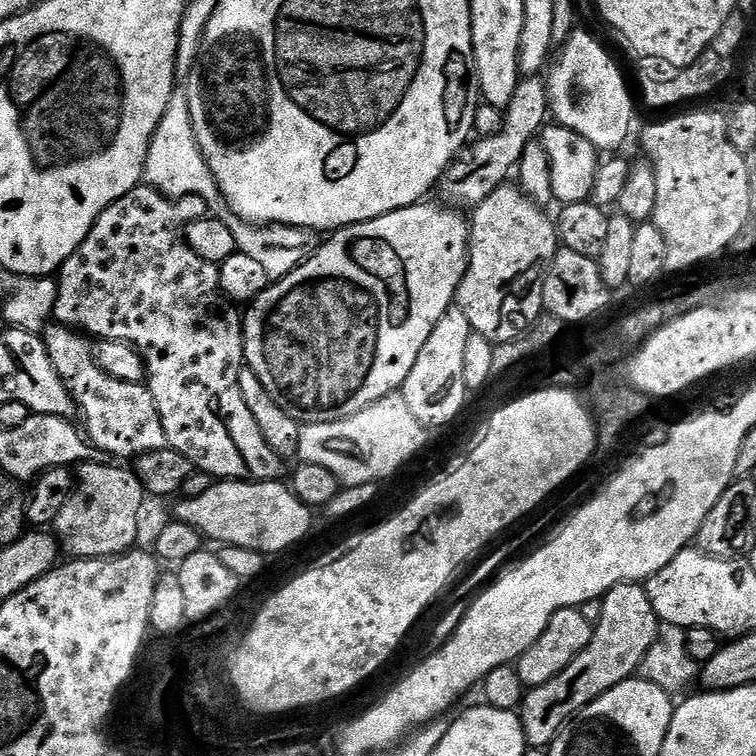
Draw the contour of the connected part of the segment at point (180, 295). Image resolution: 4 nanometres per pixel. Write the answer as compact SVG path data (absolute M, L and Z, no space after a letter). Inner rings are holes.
M141 183L134 190L130 190L130 194L122 194L122 198L118 198L118 202L114 202L110 206L106 206L106 210L102 210L102 214L94 222L90 234L86 234L82 246L78 246L78 250L74 250L74 254L70 254L68 261L60 267L56 285L58 298L56 299L55 319L68 328L75 328L83 332L85 337L96 336L97 341L117 340L131 344L137 352L143 355L146 387L148 393L154 398L154 406L162 418L162 430L166 430L168 447L173 448L178 454L186 454L186 458L190 458L193 469L204 472L217 481L276 480L279 477L279 472L284 468L285 461L270 446L270 442L266 442L266 438L262 438L262 430L258 430L258 422L254 422L254 414L250 414L240 389L240 370L246 364L241 313L238 311L237 305L228 300L220 291L219 267L206 262L206 258L198 258L198 254L194 254L194 250L190 248L188 241L184 238L184 229L207 212L208 207L206 202L202 202L202 198L184 196L180 200L172 200L146 183Z

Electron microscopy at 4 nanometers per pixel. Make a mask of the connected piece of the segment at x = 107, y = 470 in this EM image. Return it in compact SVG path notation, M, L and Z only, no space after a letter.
M84 462L79 465L78 471L74 476L74 487L72 490L72 497L66 502L66 506L62 506L62 510L58 514L56 523L54 525L55 535L58 537L59 543L62 545L63 551L65 553L71 554L76 558L99 558L101 556L118 556L122 552L127 552L133 547L132 544L136 540L136 535L140 532L140 507L143 506L144 500L146 501L146 493L144 487L140 485L140 480L136 477L135 471L126 469L124 466L117 466L112 462L104 462L108 464L92 464L93 462Z

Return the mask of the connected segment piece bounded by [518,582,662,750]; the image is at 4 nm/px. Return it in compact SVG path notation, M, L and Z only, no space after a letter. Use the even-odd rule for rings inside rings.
M643 583L619 584L611 588L602 597L602 618L593 627L590 646L586 646L586 650L582 650L582 654L562 670L562 674L525 695L518 715L529 745L533 749L547 749L560 729L591 700L598 699L603 692L618 686L623 680L633 679L661 627Z

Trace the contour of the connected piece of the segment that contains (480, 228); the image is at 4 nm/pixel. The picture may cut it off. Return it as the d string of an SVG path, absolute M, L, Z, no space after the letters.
M505 182L498 186L496 190L488 198L483 200L481 204L477 204L470 212L470 227L468 230L468 269L464 272L464 277L460 283L460 289L456 291L455 303L466 314L466 318L470 318L470 326L473 333L484 335L493 345L509 343L517 340L527 330L536 323L541 313L544 312L544 279L548 273L548 268L552 265L552 260L556 257L558 251L558 237L556 235L556 225L553 217L547 216L545 209L525 194L519 186L512 182Z

